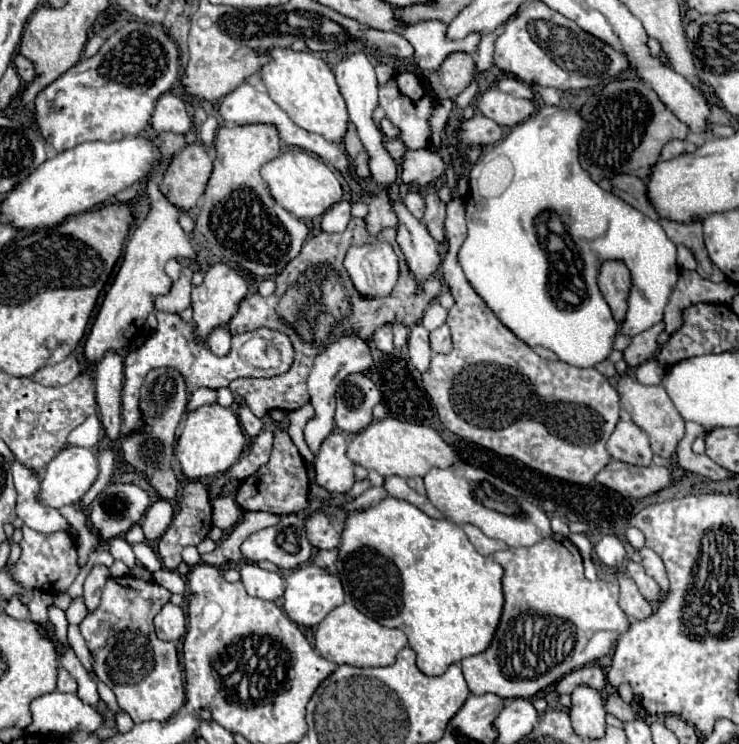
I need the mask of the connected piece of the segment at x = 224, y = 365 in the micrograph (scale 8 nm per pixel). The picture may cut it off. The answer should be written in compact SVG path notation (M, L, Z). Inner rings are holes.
M155 312L157 316L157 330L145 340L145 344L141 348L137 348L135 352L129 352L125 356L125 386L123 386L123 424L129 432L137 432L139 428L143 428L143 414L141 414L141 408L139 408L139 386L143 384L145 376L149 370L153 368L161 368L161 366L167 366L167 368L175 368L177 372L183 374L185 378L185 388L187 392L195 392L199 388L211 388L211 390L219 390L223 386L229 386L233 380L237 378L271 378L271 376L277 376L277 374L285 374L293 360L295 360L295 350L293 350L293 344L289 342L289 338L285 334L281 334L279 330L271 330L271 328L259 328L259 330L253 330L253 332L245 332L243 334L235 335L232 337L231 352L227 356L215 356L207 344L201 344L197 342L195 338L195 326L193 322L185 322L181 320L179 314L167 314L167 312ZM253 336L263 336L263 338L275 338L277 342L277 348L283 356L283 368L277 368L277 370L257 370L257 368L251 368L249 364L245 364L241 358L239 358L239 348Z

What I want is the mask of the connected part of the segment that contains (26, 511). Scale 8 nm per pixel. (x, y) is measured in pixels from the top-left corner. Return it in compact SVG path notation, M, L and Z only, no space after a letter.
M19 460L11 462L11 472L17 490L15 511L24 525L42 534L67 531L69 524L58 510L37 502L39 480L41 480L39 474L33 468L21 464Z

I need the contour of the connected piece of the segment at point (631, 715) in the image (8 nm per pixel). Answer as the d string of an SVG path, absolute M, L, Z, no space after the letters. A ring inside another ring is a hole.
M611 694L611 696L607 698L605 708L607 708L607 712L611 712L613 716L617 716L617 718L623 720L623 722L629 722L629 720L635 720L635 718L637 718L637 712L633 710L633 706L627 704L627 702L623 702L617 694Z

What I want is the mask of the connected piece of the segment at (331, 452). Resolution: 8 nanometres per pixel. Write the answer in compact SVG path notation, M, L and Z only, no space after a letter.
M331 432L315 456L315 484L331 494L345 494L353 486L353 462L345 452L345 436Z

